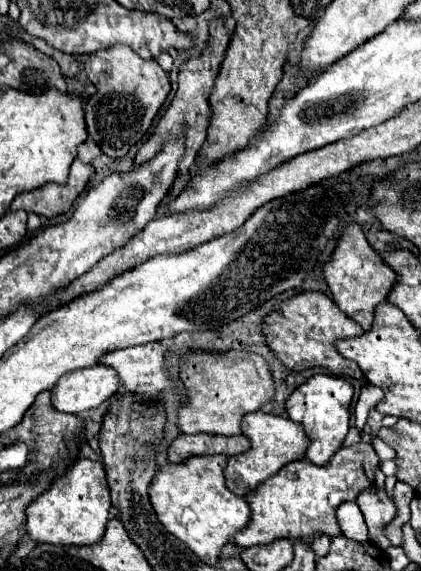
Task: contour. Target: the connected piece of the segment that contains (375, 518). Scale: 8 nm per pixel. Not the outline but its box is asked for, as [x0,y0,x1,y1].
[356,485,396,549]

